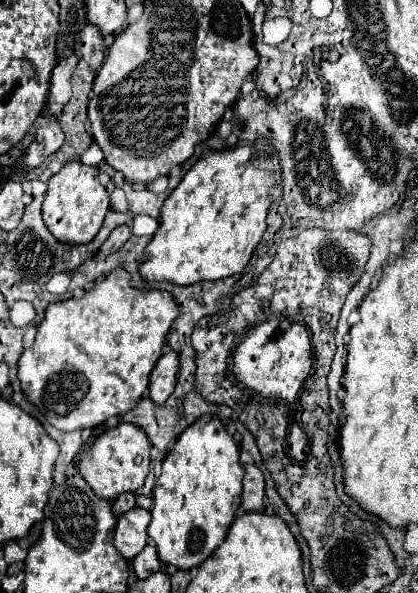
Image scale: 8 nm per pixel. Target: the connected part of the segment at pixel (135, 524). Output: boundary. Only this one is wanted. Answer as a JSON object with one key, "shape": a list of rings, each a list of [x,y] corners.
{"shape":[[[132,508],[118,518],[118,526],[114,532],[114,546],[126,558],[134,558],[148,544],[148,528],[150,512],[144,508]]]}

